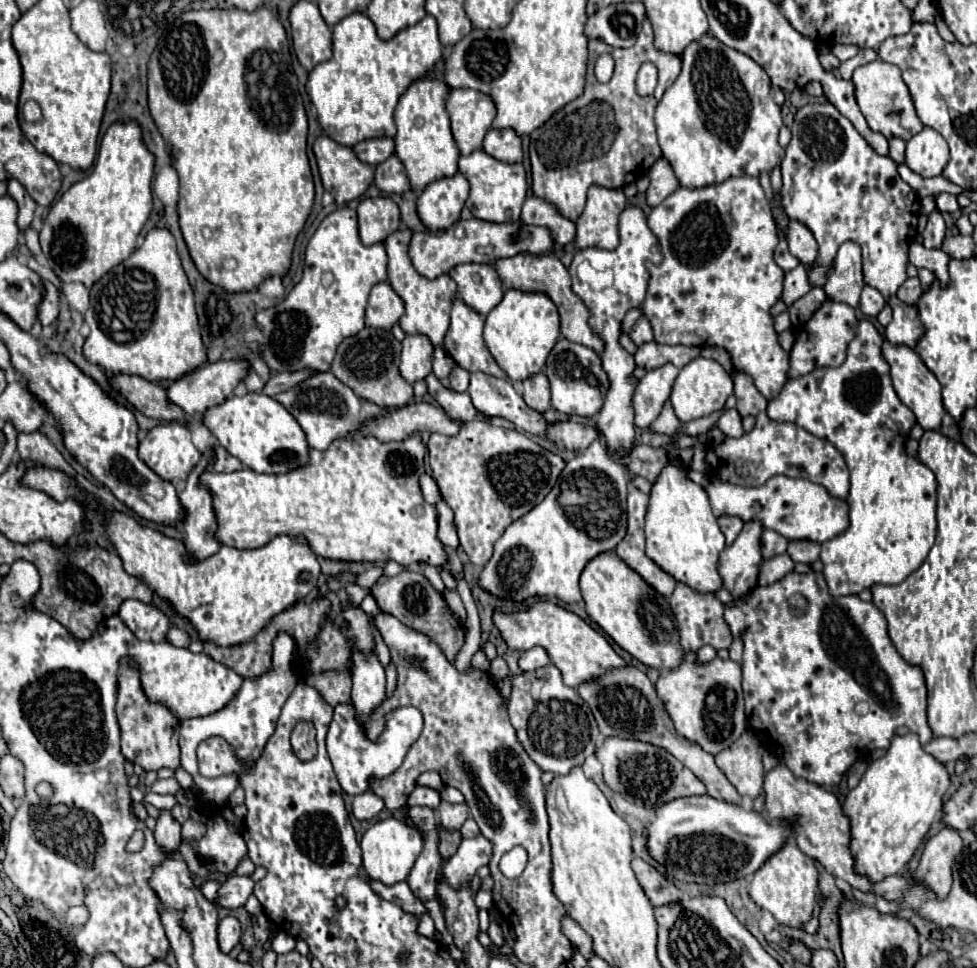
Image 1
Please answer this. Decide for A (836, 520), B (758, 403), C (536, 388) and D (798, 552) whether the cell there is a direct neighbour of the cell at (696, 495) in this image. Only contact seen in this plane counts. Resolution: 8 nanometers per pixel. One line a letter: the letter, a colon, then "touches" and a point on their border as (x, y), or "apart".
A: touches (710, 503)
B: apart
C: apart
D: apart

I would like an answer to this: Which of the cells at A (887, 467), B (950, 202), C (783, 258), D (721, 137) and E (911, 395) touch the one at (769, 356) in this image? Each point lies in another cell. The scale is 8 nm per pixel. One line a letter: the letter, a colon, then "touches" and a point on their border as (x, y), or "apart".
A: touches (779, 391)
B: apart
C: touches (776, 262)
D: touches (719, 182)
E: apart

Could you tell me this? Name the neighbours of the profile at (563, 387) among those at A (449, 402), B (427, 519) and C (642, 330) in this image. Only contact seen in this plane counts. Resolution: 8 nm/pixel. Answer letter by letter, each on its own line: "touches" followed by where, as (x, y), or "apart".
A: apart
B: apart
C: apart

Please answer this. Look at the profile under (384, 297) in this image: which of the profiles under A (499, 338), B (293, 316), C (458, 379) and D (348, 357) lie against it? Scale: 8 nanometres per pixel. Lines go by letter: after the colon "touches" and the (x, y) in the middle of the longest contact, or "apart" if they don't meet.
A: apart
B: touches (367, 299)
C: apart
D: touches (378, 328)

